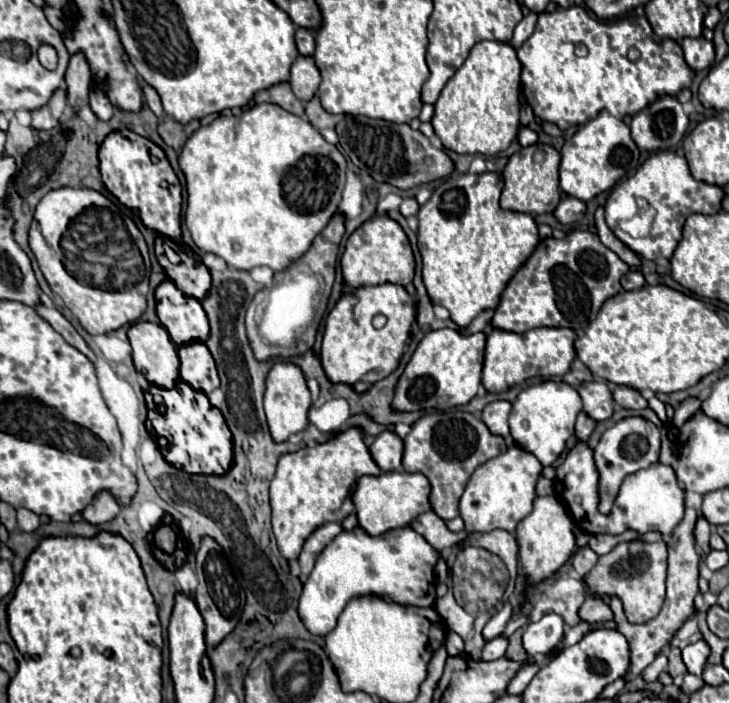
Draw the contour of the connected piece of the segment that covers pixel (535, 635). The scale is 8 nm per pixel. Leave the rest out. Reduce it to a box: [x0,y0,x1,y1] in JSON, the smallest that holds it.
[524,613,564,655]

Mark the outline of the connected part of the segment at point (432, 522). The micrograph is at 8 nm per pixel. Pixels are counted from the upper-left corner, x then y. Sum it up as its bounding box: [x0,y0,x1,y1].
[410,511,466,551]

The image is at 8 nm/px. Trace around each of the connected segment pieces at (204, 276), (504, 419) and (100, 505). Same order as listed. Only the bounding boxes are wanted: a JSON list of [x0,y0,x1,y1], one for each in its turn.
[[156,243,210,299],[480,401,512,443],[82,491,120,523]]

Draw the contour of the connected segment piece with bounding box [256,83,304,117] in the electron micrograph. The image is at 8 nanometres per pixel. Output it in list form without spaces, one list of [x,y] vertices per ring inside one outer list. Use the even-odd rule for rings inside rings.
[[[280,83],[280,85],[274,85],[270,89],[256,93],[256,103],[274,103],[292,115],[298,115],[298,117],[304,115],[304,105],[302,105],[302,101],[296,99],[296,95],[292,93],[288,83]]]

